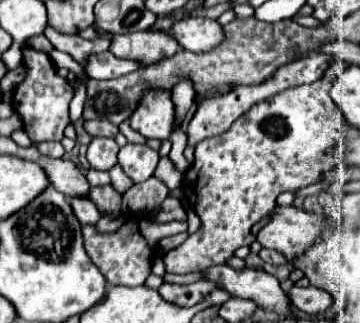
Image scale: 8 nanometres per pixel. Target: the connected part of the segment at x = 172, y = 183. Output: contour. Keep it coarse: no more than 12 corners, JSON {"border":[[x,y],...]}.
{"border":[[161,157],[155,177],[167,187],[181,187],[183,173],[169,157]]}

